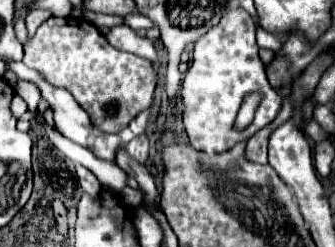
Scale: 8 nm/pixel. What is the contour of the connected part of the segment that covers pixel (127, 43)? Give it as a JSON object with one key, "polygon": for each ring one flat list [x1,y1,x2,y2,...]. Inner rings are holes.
{"polygon":[[119,24,119,26,113,26,109,32,107,32,107,40,111,46,115,46,117,50,125,50,125,52,131,52,131,54,137,54,141,58,147,58,155,68,159,64,157,60,157,52,155,52,155,46,151,40,143,38,141,34,133,32,131,28]]}

